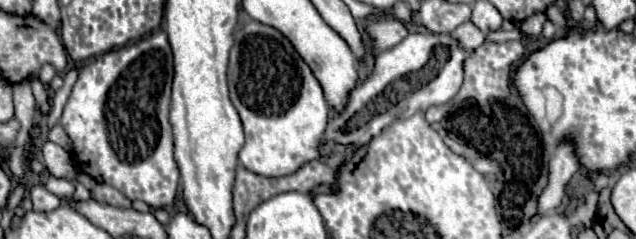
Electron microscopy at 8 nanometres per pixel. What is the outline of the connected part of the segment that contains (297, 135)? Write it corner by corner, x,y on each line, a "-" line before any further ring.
256,20
236,28
234,46
230,50
230,64
228,64
228,88
230,88
230,100
240,114
246,134
246,144
240,150
240,162
244,168
260,176
274,178
274,176
288,176
290,172
302,168
306,160
318,158
318,146
322,142
328,122
328,104
308,64
298,56
288,38
284,38
276,28

